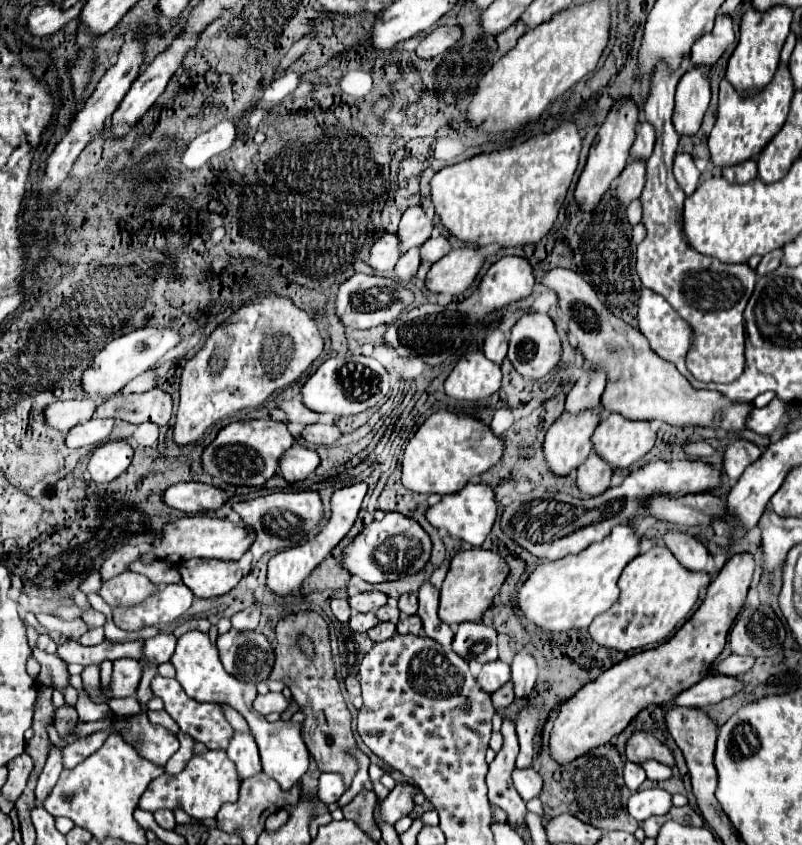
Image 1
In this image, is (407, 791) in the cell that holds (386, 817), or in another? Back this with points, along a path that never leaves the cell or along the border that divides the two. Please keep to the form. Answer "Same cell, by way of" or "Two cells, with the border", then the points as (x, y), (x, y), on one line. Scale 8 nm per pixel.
Same cell, by way of (396, 804)

